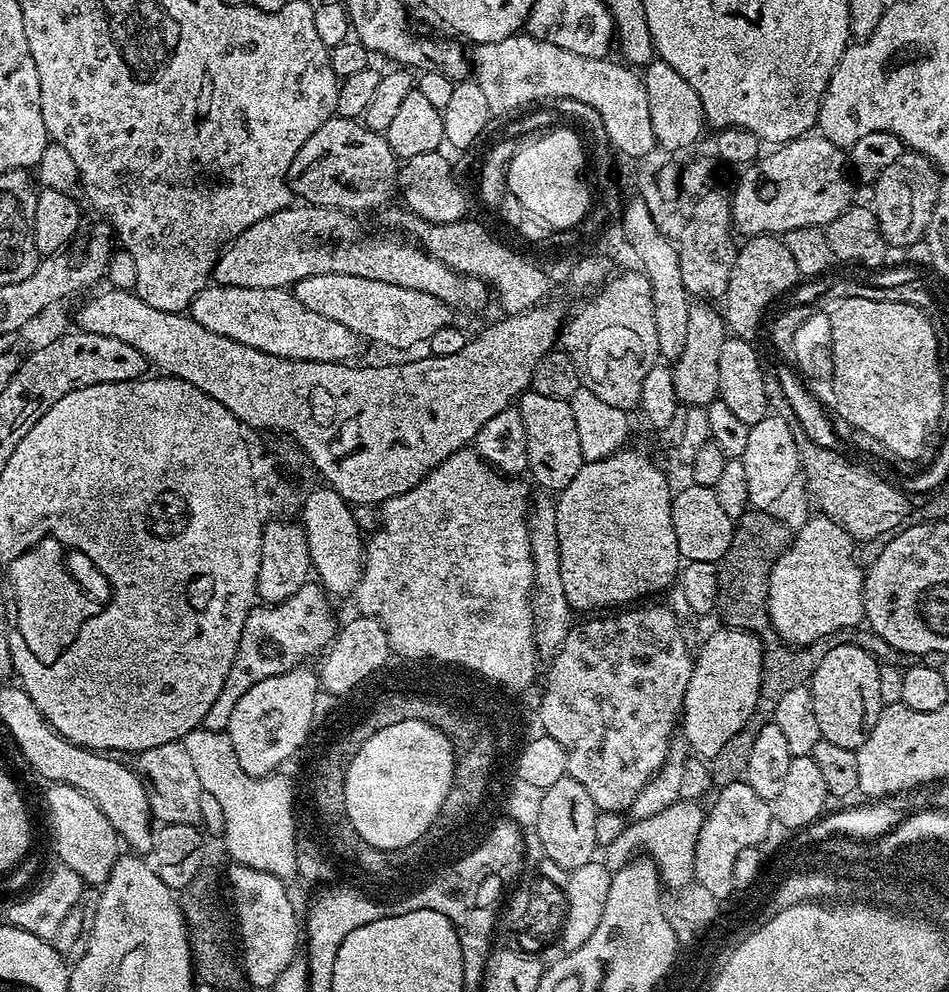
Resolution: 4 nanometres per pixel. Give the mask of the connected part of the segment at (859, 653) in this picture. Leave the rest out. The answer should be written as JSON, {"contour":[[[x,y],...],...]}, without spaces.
{"contour":[[[851,642],[829,647],[822,662],[814,670],[810,687],[814,698],[814,715],[818,717],[818,730],[823,739],[837,746],[860,748],[862,742],[874,730],[878,714],[884,707],[882,693],[878,686],[880,664],[876,659]]]}

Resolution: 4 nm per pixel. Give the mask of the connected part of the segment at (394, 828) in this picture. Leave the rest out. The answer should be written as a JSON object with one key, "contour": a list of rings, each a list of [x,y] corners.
{"contour":[[[404,720],[396,725],[388,726],[387,729],[388,732],[379,732],[376,740],[372,740],[368,744],[368,748],[362,749],[360,756],[355,756],[352,764],[352,776],[348,776],[346,781],[346,802],[348,812],[352,812],[354,827],[360,828],[360,833],[368,836],[370,843],[384,844],[384,848],[392,848],[392,844],[408,844],[408,840],[412,840],[412,836],[420,836],[420,832],[424,832],[424,824],[428,824],[428,820],[432,820],[432,812],[436,812],[436,808],[440,808],[440,800],[444,800],[444,788],[448,788],[448,772],[452,772],[452,756],[448,756],[448,743],[444,741],[444,736],[432,732],[432,724],[427,724],[425,721]]]}

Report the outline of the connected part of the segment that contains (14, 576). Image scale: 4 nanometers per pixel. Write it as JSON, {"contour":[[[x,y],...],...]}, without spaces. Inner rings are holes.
{"contour":[[[46,536],[33,548],[15,556],[7,565],[12,596],[16,599],[14,627],[22,634],[26,643],[31,644],[34,658],[38,658],[40,664],[53,664],[56,657],[74,642],[82,623],[82,593],[76,580],[65,568],[65,555],[60,541]]]}

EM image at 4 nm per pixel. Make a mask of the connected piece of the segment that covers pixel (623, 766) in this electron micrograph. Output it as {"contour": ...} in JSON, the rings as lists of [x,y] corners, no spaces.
{"contour":[[[648,602],[643,606],[628,606],[623,610],[601,615],[599,618],[581,619],[584,620],[581,624],[573,623],[552,656],[554,658],[552,665],[548,668],[548,681],[544,684],[544,697],[540,700],[540,724],[544,727],[541,728],[543,735],[554,738],[554,742],[562,745],[562,750],[566,750],[568,775],[574,778],[574,782],[579,782],[586,789],[586,794],[594,798],[594,806],[604,814],[627,813],[632,807],[635,796],[663,766],[664,759],[667,758],[667,748],[670,746],[673,733],[677,731],[678,721],[684,711],[686,686],[692,677],[694,652],[688,649],[688,640],[684,637],[683,630],[680,629],[683,628],[681,620],[663,603],[660,603],[661,605],[652,603],[656,602]]]}

